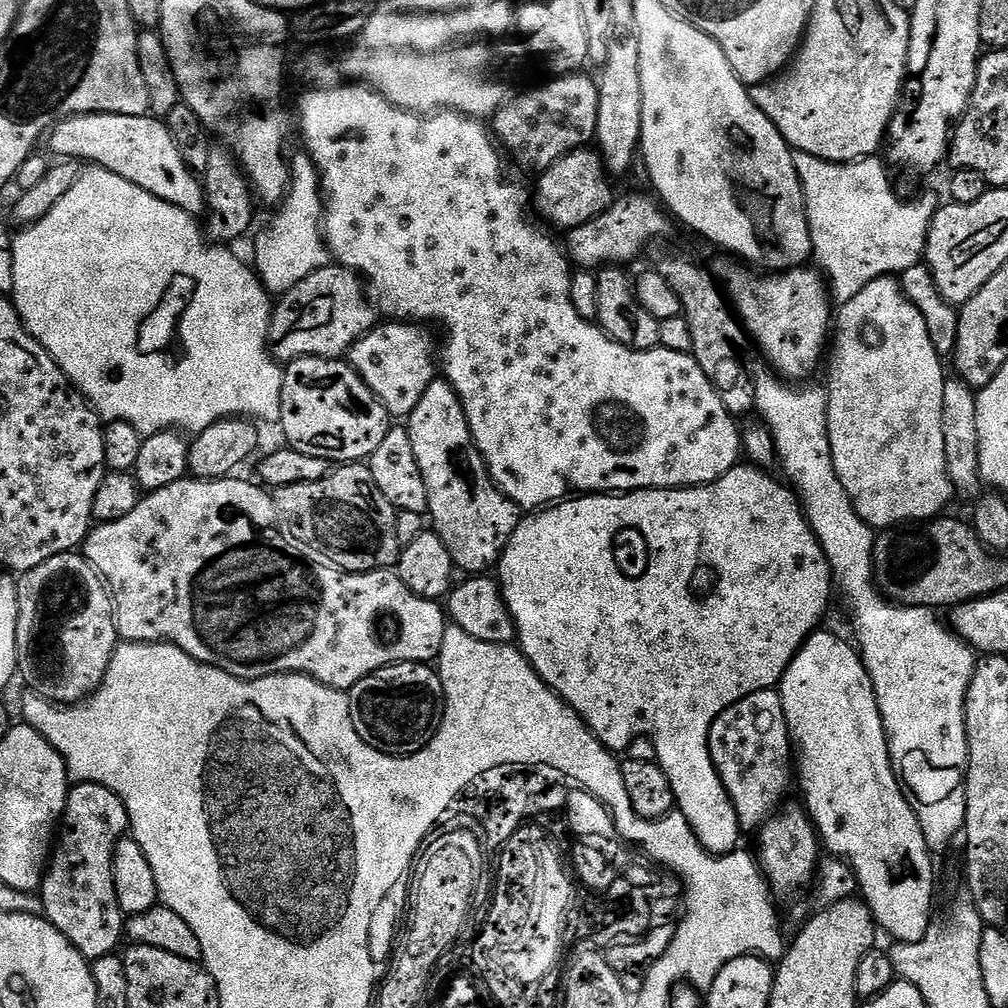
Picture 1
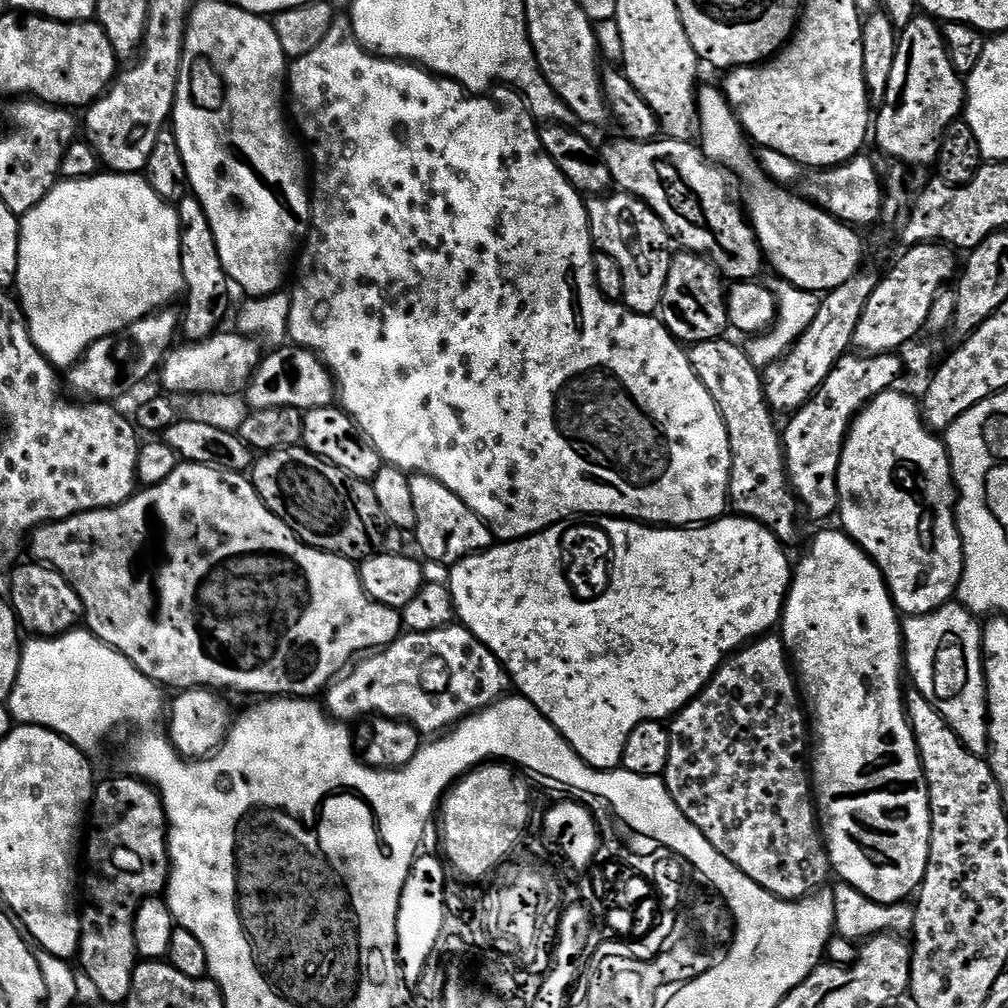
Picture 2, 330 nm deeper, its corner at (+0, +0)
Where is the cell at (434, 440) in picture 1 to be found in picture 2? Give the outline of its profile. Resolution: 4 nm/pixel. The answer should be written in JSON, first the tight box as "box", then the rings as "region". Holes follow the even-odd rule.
{"box":[410,475,494,566],"region":[[[413,475],[410,495],[414,497],[414,537],[421,557],[429,556],[432,560],[441,560],[445,566],[451,566],[493,547],[494,537],[488,525],[478,518],[478,514],[474,514],[474,510],[470,510],[470,506],[466,506],[466,502],[462,502],[462,498],[458,498],[458,494],[454,494],[454,490],[446,490],[446,486],[433,476]]]}

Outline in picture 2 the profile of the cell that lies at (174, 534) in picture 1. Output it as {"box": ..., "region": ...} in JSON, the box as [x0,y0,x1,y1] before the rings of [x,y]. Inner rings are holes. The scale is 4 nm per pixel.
{"box":[30,462,402,698],"region":[[[182,462],[166,482],[137,491],[117,508],[99,508],[97,512],[83,512],[65,520],[41,524],[31,533],[30,548],[31,544],[36,555],[33,557],[63,574],[78,594],[84,607],[82,620],[87,631],[111,648],[117,648],[134,667],[146,674],[146,678],[161,686],[169,684],[175,690],[207,686],[212,690],[233,688],[236,692],[257,692],[260,698],[312,698],[315,692],[323,693],[361,654],[387,648],[402,635],[401,613],[390,606],[382,606],[382,602],[374,602],[374,598],[364,592],[360,573],[353,561],[301,541],[282,518],[265,506],[251,479],[238,472],[223,472],[210,466]]]}

